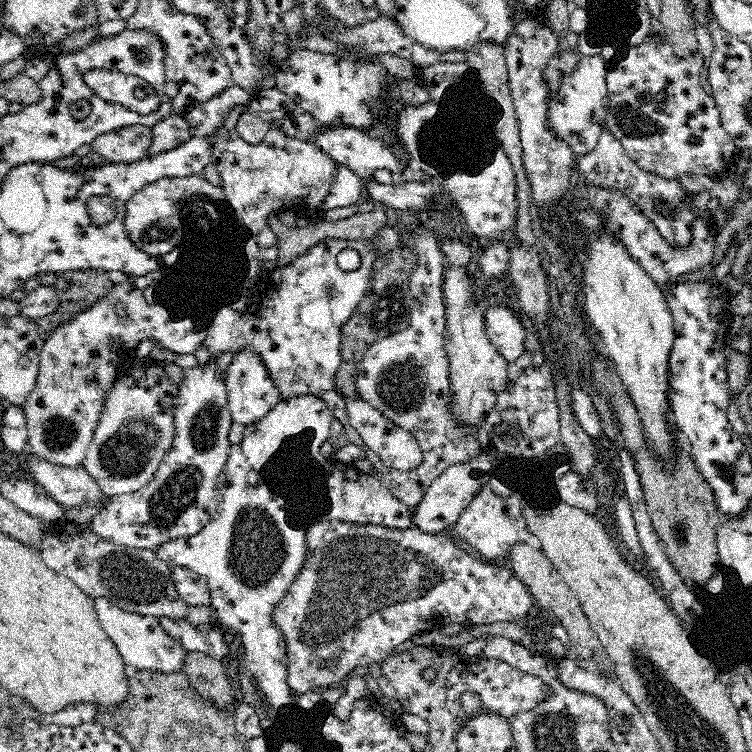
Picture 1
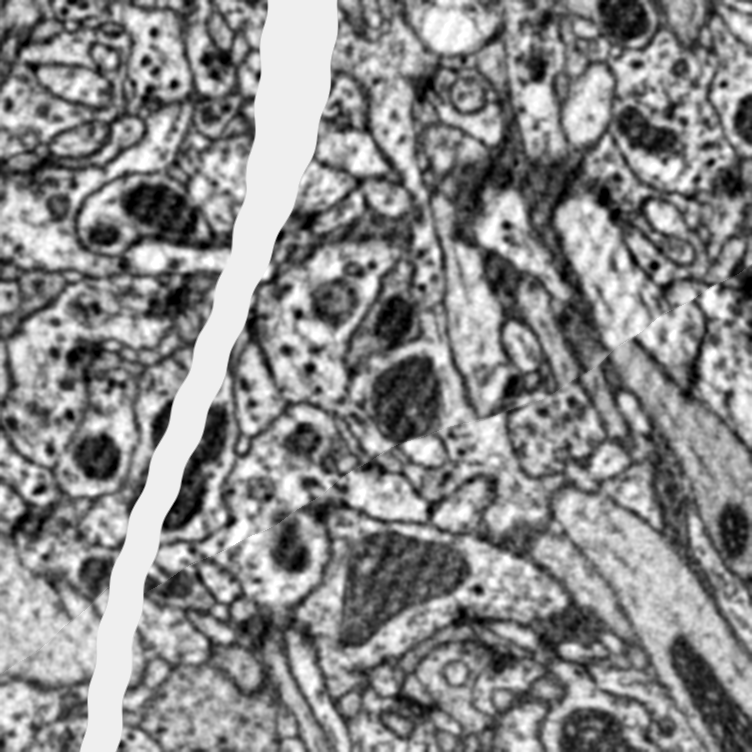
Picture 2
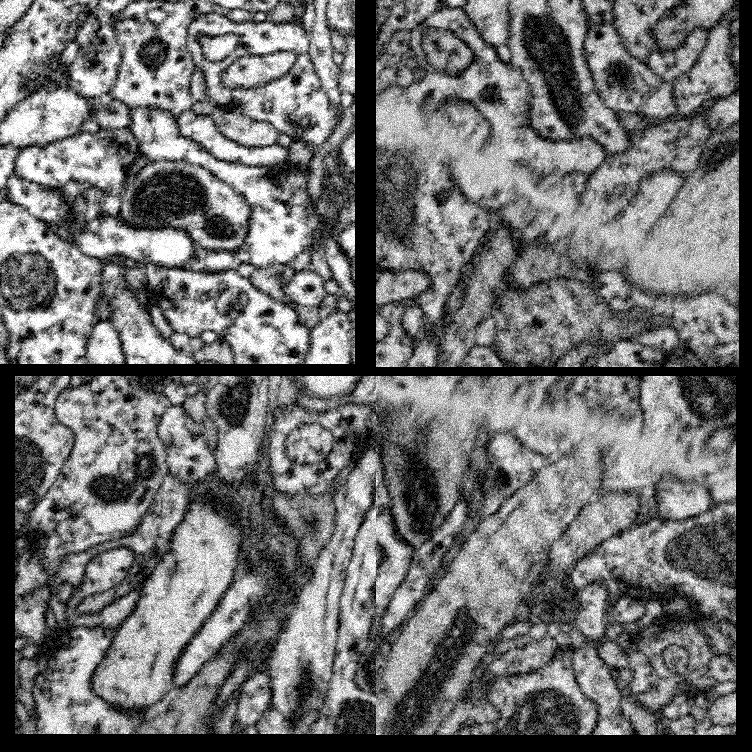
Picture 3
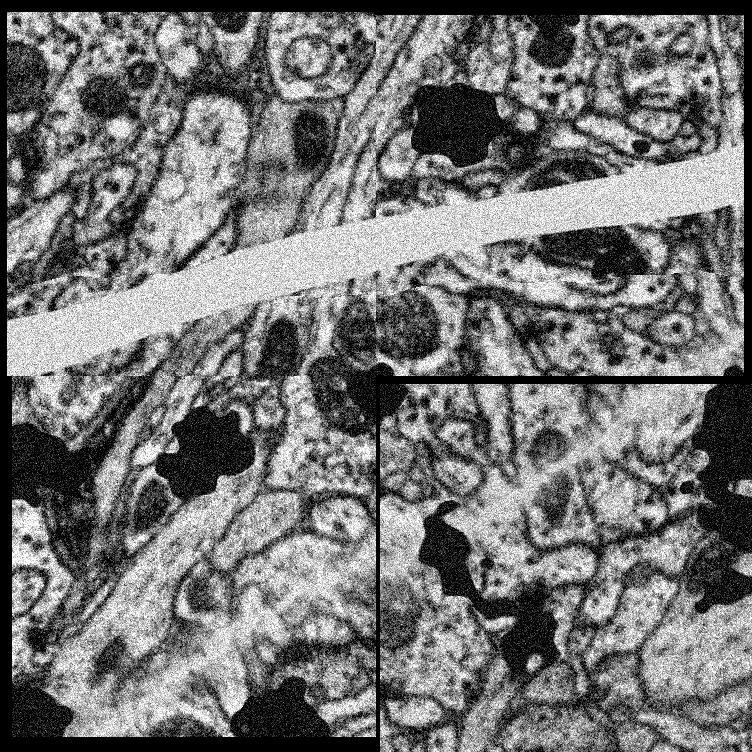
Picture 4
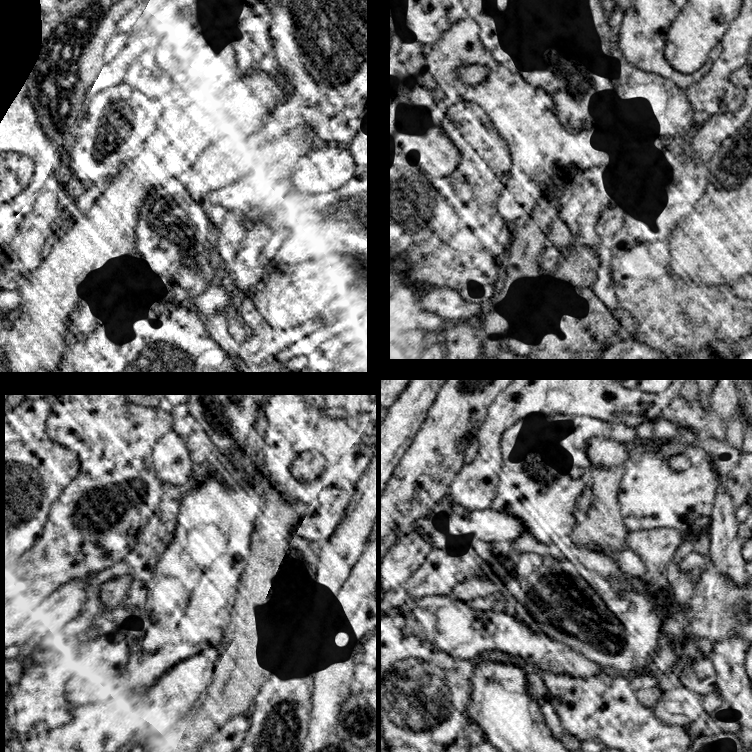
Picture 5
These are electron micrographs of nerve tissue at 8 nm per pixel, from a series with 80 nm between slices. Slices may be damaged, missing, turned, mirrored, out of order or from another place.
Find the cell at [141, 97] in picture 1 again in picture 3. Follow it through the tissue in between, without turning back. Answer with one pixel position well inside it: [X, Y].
[255, 71]

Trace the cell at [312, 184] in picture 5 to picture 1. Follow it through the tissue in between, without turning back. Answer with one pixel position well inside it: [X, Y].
[450, 496]

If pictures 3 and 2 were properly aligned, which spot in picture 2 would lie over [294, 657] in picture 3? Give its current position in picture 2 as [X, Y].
[486, 308]

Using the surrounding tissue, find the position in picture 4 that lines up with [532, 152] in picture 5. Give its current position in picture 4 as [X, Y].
[509, 563]

